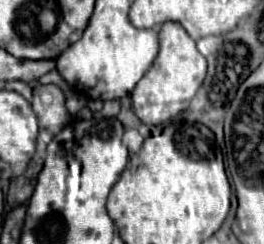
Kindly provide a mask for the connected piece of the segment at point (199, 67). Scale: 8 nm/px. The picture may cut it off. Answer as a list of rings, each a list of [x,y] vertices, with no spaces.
[[[167,20],[161,26],[159,32],[161,48],[159,54],[153,62],[153,66],[145,72],[145,76],[137,82],[137,86],[131,92],[133,100],[133,112],[137,118],[145,124],[163,124],[173,120],[177,114],[189,108],[191,98],[197,94],[199,86],[205,80],[207,74],[207,60],[205,56],[197,50],[195,40],[185,32],[185,28],[173,20]]]

